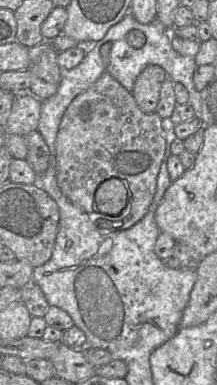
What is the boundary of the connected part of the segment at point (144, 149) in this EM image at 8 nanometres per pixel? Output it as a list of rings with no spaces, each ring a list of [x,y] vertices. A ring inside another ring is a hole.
[[[107,71],[66,109],[55,143],[57,184],[72,204],[90,216],[101,235],[129,229],[147,213],[165,153],[161,121],[156,113],[144,113],[131,92]],[[110,178],[123,180],[127,188],[127,204],[118,215],[102,214],[94,203],[97,187]]]

